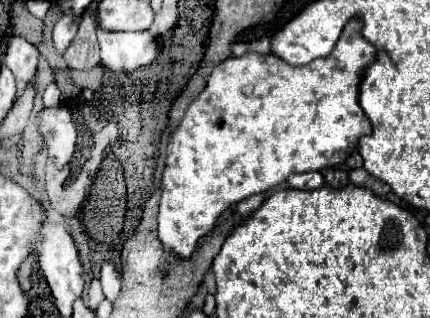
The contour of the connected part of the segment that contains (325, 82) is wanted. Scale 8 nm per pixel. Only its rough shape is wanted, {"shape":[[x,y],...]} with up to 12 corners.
{"shape":[[374,46],[214,66],[168,136],[158,214],[190,258],[222,212],[370,134]]}

